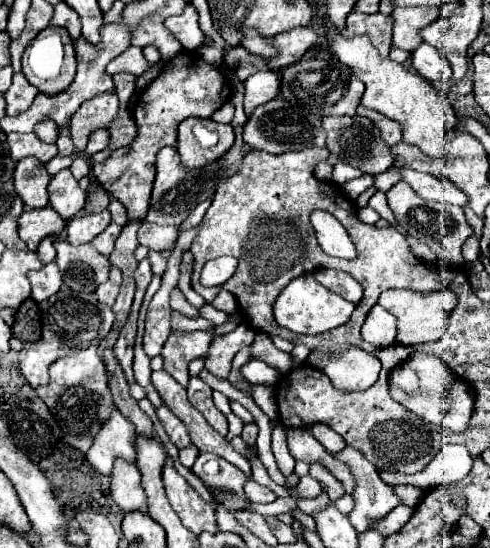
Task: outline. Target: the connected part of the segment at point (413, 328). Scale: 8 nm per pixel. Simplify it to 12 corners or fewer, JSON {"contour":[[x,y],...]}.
{"contour":[[388,289],[396,343],[434,343],[456,307],[450,289]]}

